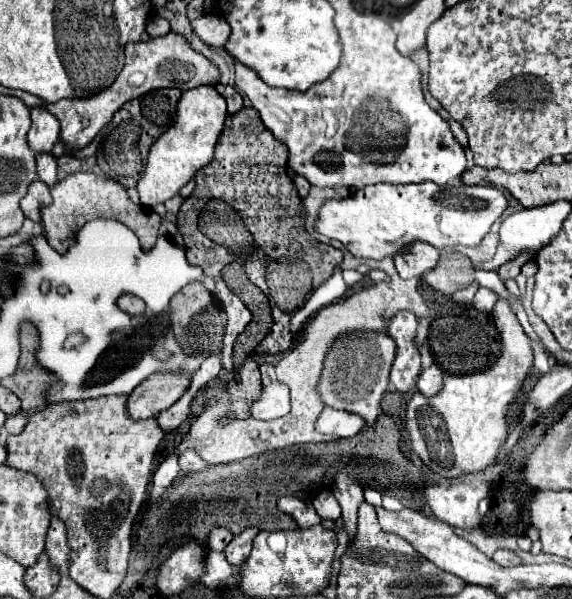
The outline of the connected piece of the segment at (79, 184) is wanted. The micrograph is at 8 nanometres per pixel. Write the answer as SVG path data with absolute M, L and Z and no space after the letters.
M82 171L82 173L68 175L66 179L62 179L60 183L56 183L52 187L52 199L54 199L52 205L48 205L46 209L40 209L40 217L42 217L44 237L46 237L48 245L52 249L56 249L58 253L66 253L68 247L72 243L76 243L78 229L82 229L82 225L86 225L88 221L94 221L94 219L114 219L114 221L124 223L138 235L144 251L150 251L158 239L158 231L160 231L158 213L148 215L140 205L130 203L128 195L120 183L108 181L94 173Z

